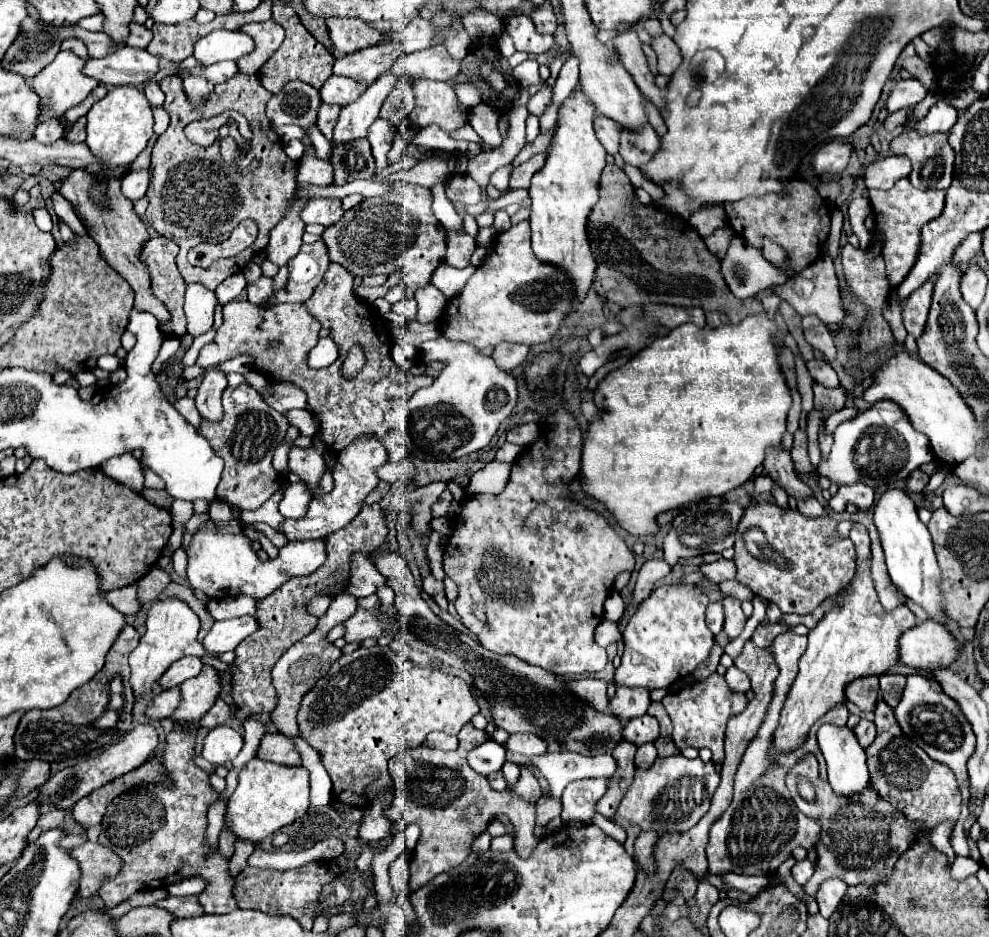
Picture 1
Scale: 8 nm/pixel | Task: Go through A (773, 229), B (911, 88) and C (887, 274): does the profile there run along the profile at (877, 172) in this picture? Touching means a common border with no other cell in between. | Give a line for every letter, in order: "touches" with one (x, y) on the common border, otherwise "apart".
A: apart
B: apart
C: touches (888, 188)

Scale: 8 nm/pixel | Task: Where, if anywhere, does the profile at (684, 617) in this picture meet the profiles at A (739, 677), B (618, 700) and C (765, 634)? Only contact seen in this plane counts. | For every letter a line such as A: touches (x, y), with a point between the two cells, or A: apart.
A: apart
B: touches (633, 686)
C: apart

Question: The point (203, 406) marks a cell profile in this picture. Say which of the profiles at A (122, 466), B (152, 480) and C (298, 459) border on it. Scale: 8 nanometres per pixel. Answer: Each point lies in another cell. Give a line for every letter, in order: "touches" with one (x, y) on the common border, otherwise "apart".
A: apart
B: apart
C: apart

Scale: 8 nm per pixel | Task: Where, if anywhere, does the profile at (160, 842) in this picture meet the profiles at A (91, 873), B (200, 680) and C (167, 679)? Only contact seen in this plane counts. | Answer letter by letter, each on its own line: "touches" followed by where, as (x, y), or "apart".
A: touches (119, 860)
B: touches (185, 725)
C: apart

